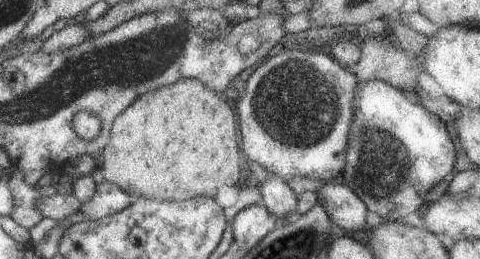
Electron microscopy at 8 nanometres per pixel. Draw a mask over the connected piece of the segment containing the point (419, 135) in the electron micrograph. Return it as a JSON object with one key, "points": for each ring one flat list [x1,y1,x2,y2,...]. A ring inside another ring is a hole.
{"points":[[381,80,366,81,360,83,357,87,357,93,353,97,353,120,351,121,350,130,347,134,347,147,345,154,345,165,342,169,341,176,350,190,365,204,368,211,374,212,380,218,386,221,407,221,413,218,414,212,424,203,426,193,440,180,449,180,453,177,453,166,456,160,454,145,446,130,445,124,431,112,428,112,423,106,416,106,406,99,401,90,390,86]]}

